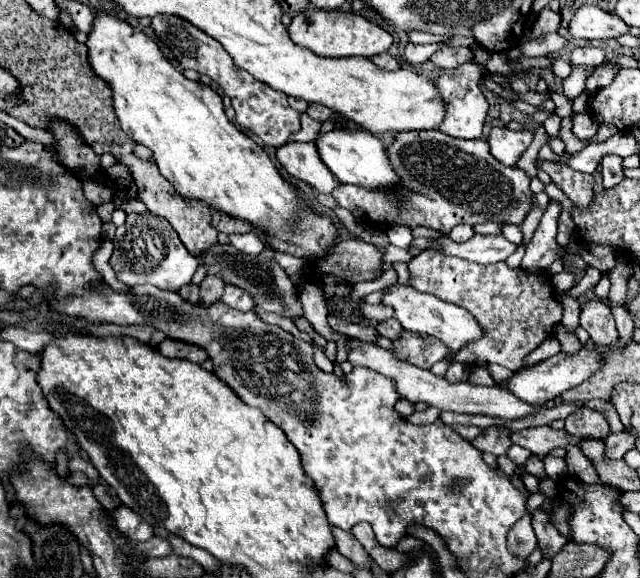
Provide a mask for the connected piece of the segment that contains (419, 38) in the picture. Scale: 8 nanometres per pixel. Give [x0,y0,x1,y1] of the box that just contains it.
[408,32,450,44]

